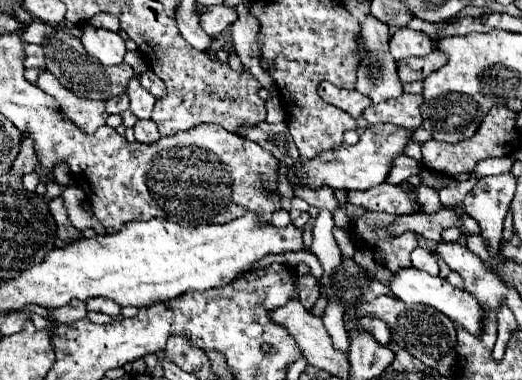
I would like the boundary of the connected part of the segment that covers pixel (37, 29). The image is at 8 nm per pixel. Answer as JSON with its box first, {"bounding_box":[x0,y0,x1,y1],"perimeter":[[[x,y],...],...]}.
{"bounding_box":[23,22,55,44],"perimeter":[[[31,22],[29,26],[27,26],[27,30],[25,30],[25,34],[23,34],[23,38],[25,38],[25,42],[27,44],[41,44],[51,32],[53,32],[55,28],[53,26],[49,26],[49,24],[43,24],[43,22]]]}

